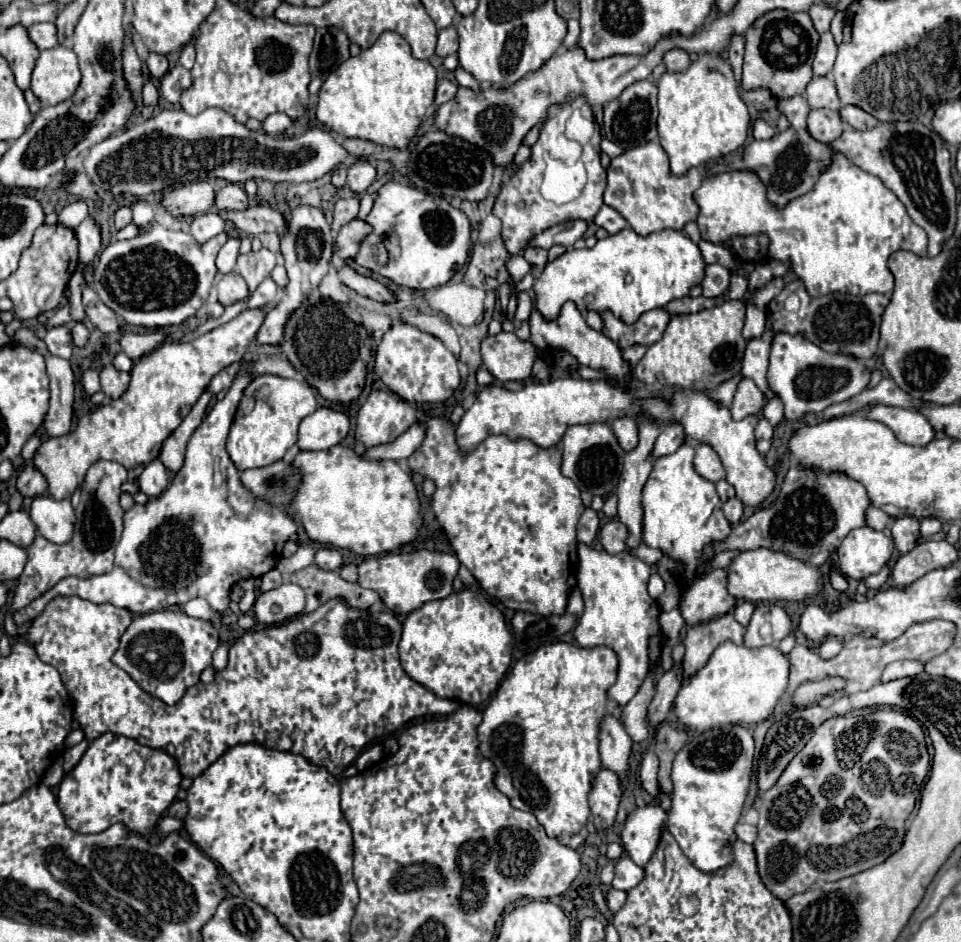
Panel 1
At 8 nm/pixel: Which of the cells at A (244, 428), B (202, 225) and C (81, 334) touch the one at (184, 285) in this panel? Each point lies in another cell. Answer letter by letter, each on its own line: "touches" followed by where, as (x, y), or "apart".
A: apart
B: touches (200, 242)
C: apart

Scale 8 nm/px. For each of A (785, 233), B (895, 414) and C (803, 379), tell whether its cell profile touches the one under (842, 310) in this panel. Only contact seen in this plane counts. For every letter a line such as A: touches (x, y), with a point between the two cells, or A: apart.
A: touches (838, 292)
B: apart
C: touches (820, 346)

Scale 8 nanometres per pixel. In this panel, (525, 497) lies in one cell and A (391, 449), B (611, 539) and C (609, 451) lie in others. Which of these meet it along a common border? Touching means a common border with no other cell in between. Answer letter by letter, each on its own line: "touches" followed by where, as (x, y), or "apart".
A: touches (423, 439)
B: apart
C: touches (564, 474)

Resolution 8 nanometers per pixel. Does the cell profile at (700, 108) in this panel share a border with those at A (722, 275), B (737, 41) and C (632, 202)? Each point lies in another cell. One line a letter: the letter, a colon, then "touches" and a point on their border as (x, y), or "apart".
A: apart
B: touches (732, 69)
C: touches (669, 163)

